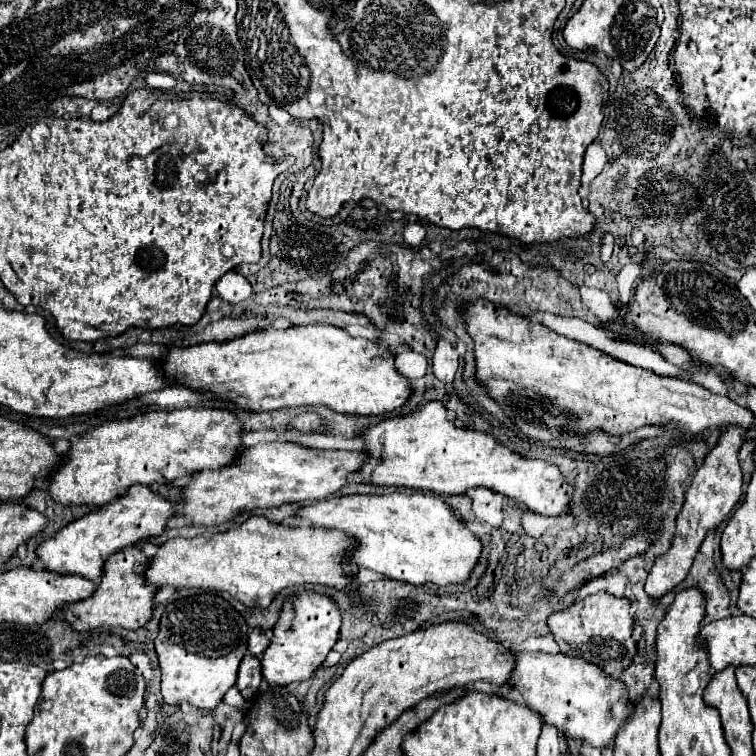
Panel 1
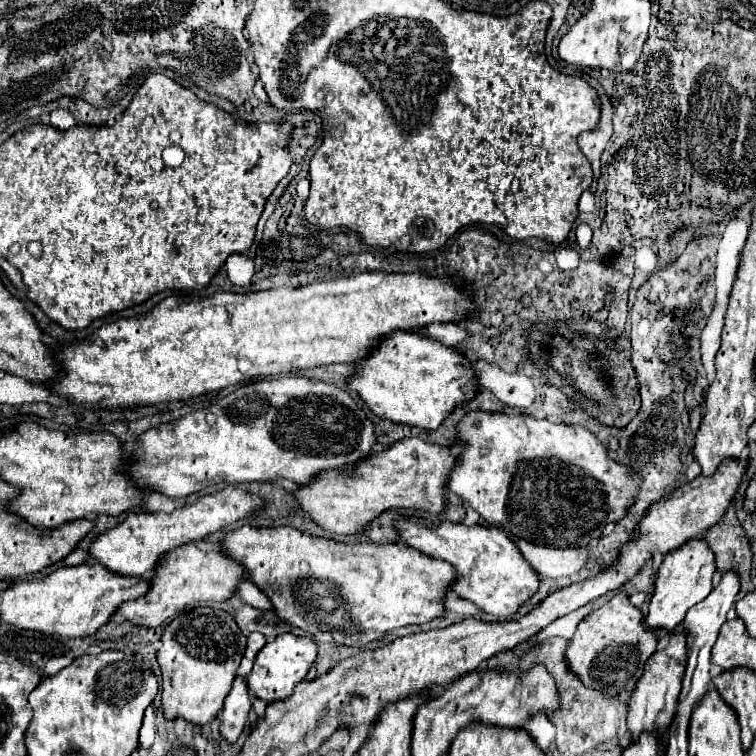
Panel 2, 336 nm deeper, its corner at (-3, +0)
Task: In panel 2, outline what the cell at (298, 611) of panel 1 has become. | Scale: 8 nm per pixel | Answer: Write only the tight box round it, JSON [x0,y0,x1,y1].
[247,633,317,703]

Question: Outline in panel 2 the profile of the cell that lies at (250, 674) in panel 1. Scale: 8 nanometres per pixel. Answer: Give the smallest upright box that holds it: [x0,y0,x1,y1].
[221,677,251,743]

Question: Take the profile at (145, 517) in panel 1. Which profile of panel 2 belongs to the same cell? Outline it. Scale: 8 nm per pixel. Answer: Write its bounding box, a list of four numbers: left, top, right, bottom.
[89,487,263,577]

